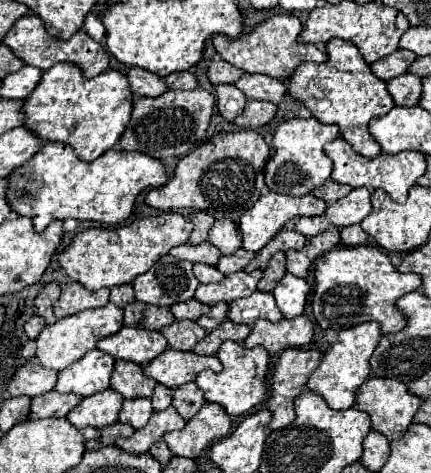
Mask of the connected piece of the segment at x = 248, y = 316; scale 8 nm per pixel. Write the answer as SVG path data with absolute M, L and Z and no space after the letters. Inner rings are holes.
M254 291L250 297L232 301L230 311L228 311L230 321L244 323L248 327L252 327L256 323L256 319L268 319L268 321L276 323L282 317L284 315L280 313L272 293L262 293L262 291Z

